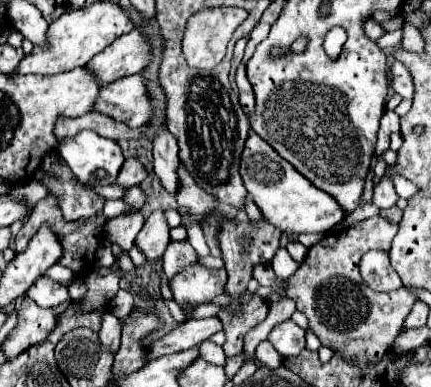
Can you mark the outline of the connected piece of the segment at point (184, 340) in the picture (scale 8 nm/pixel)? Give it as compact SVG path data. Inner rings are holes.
M217 316L201 318L201 320L189 318L183 324L179 324L175 330L171 330L167 336L153 342L153 346L149 350L149 358L159 358L165 354L189 350L193 346L199 346L203 340L207 340L211 334L215 334L219 330L223 330L223 326Z

